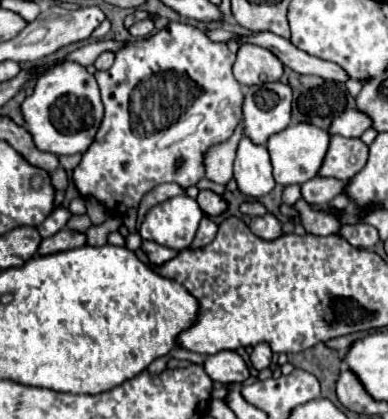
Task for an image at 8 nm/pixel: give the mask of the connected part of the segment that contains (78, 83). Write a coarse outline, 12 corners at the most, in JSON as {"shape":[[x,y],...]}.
{"shape":[[63,62],[21,110],[37,148],[87,152],[103,120],[95,76]]}

